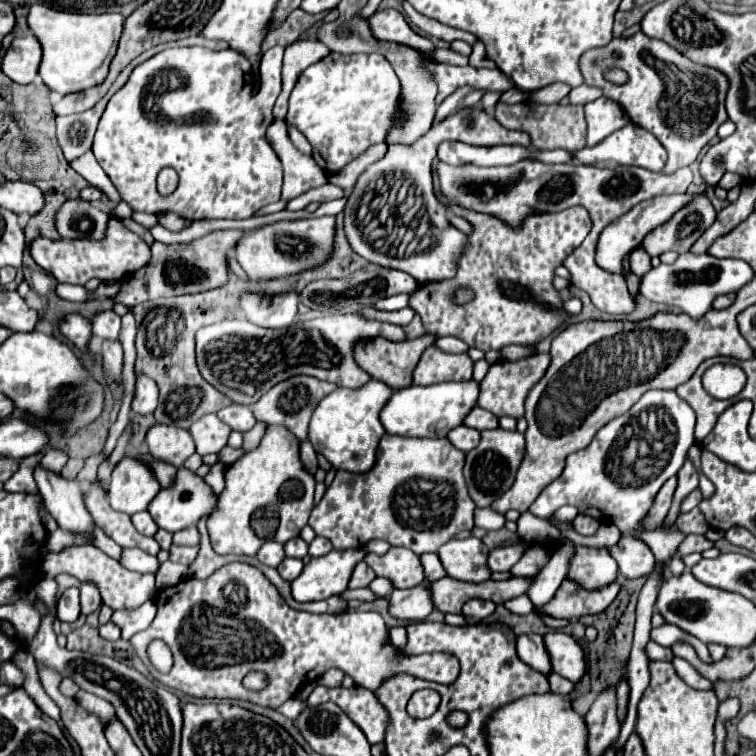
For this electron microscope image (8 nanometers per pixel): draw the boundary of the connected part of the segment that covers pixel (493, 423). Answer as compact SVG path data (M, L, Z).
M473 406L473 410L465 416L463 424L469 426L469 428L477 428L477 430L481 432L481 430L497 428L497 426L499 426L499 420L497 420L497 416L491 414L489 410L483 410L483 408L479 408L479 406Z

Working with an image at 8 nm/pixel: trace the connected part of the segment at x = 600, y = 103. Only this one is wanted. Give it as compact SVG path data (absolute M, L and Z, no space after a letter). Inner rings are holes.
M597 98L585 106L587 116L587 146L599 144L603 138L613 134L615 130L627 126L631 120L625 114L625 110L609 98Z

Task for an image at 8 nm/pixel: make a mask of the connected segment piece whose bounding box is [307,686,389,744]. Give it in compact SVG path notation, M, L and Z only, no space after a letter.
M317 686L307 704L315 706L321 702L335 702L367 736L371 744L379 744L385 738L385 726L389 722L387 710L379 706L377 698L373 696L371 690L365 690L361 686L353 688L325 688Z

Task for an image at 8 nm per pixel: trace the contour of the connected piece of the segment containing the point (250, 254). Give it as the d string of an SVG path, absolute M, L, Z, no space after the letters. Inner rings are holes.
M305 218L305 220L283 220L261 226L235 244L235 258L251 278L275 278L297 274L301 270L323 264L333 248L335 218Z

